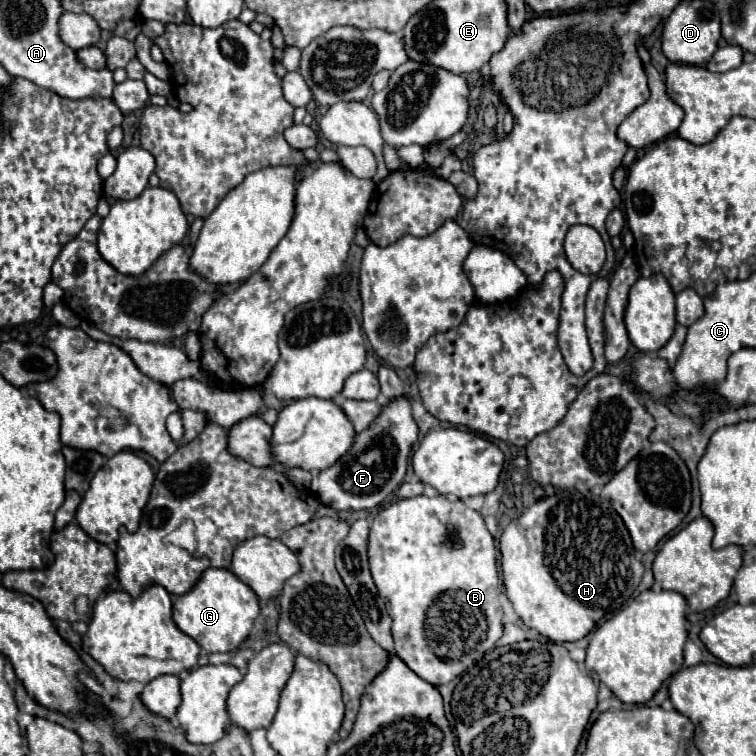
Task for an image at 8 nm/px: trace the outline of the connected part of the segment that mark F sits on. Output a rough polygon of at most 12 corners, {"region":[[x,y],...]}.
{"region":[[386,404],[312,480],[336,512],[380,506],[402,484],[418,426]]}

